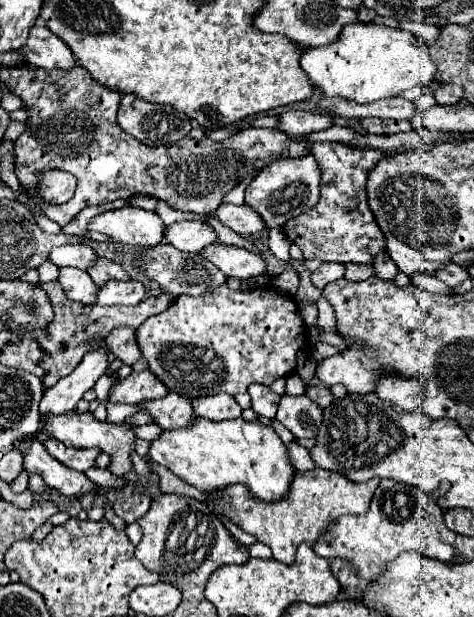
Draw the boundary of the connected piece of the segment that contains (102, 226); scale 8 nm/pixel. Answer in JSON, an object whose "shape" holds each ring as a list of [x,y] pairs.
{"shape":[[[125,206],[119,210],[107,210],[103,214],[97,214],[91,220],[89,228],[105,234],[119,244],[153,248],[155,244],[163,242],[165,224],[157,212]]]}

